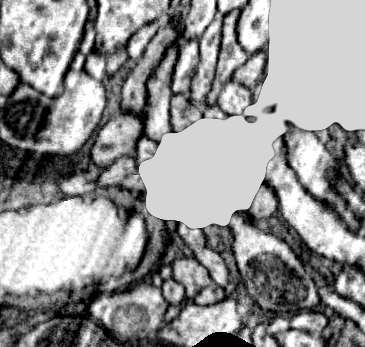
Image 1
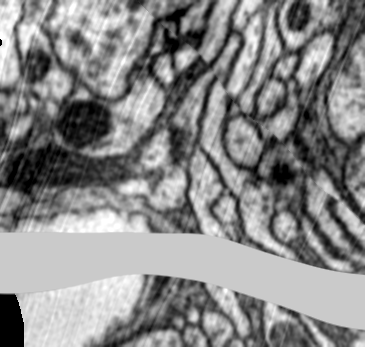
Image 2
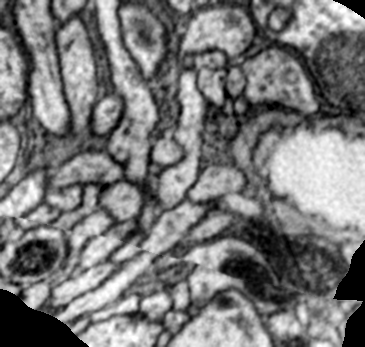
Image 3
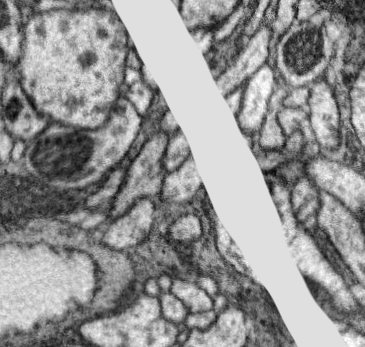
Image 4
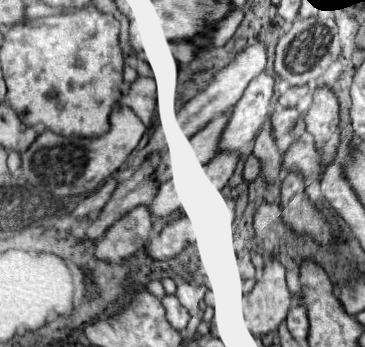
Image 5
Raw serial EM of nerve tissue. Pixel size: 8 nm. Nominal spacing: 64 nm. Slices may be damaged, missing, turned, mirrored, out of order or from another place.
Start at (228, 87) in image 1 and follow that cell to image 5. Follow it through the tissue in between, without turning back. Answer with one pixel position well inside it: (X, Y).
(285, 119)

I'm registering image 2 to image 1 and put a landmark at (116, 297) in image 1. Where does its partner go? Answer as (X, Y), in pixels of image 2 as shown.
(131, 346)

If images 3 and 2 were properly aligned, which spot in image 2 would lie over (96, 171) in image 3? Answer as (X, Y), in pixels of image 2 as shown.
(273, 165)

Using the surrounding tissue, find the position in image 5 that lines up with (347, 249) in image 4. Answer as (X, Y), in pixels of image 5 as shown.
(350, 213)

